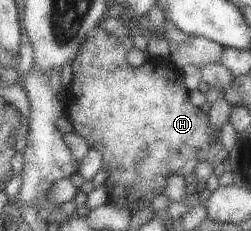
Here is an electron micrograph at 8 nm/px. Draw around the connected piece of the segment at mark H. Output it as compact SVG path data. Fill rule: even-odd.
M97 25L88 34L87 40L81 46L78 57L72 62L72 66L68 67L68 82L64 101L66 112L64 118L70 123L74 133L85 138L90 148L100 151L103 155L104 169L109 171L108 178L104 183L108 189L108 202L106 204L128 208L128 211L134 214L140 207L150 205L154 198L164 193L170 176L174 176L174 174L184 177L194 176L194 173L198 172L198 168L195 167L200 162L207 162L213 166L219 163L225 165L229 160L229 152L225 150L220 142L221 128L213 127L211 124L214 124L214 122L210 120L206 112L202 112L202 108L198 108L198 104L194 104L194 92L190 92L190 84L186 84L186 72L183 72L183 68L179 68L174 64L174 60L170 58L148 58L142 66L138 66L138 68L131 67L127 62L127 48L130 38L118 36L116 48L110 51L108 50L108 34L103 27Z

